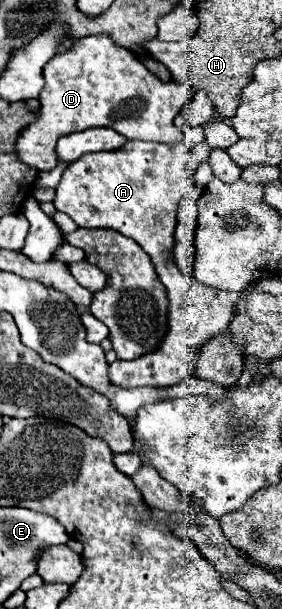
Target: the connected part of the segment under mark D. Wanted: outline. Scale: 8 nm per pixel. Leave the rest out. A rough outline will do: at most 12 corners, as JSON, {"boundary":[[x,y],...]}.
{"boundary":[[110,35],[48,61],[40,117],[18,157],[56,167],[54,143],[110,127],[178,143],[192,87],[156,79]]}

